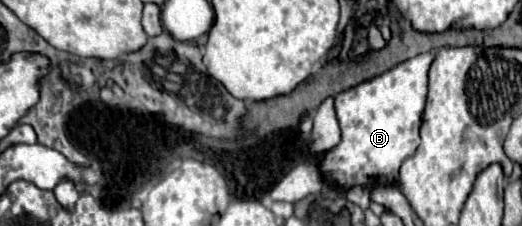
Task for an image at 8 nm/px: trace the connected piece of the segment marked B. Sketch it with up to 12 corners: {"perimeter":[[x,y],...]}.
{"perimeter":[[433,54],[335,96],[341,190],[399,180],[419,146]]}

